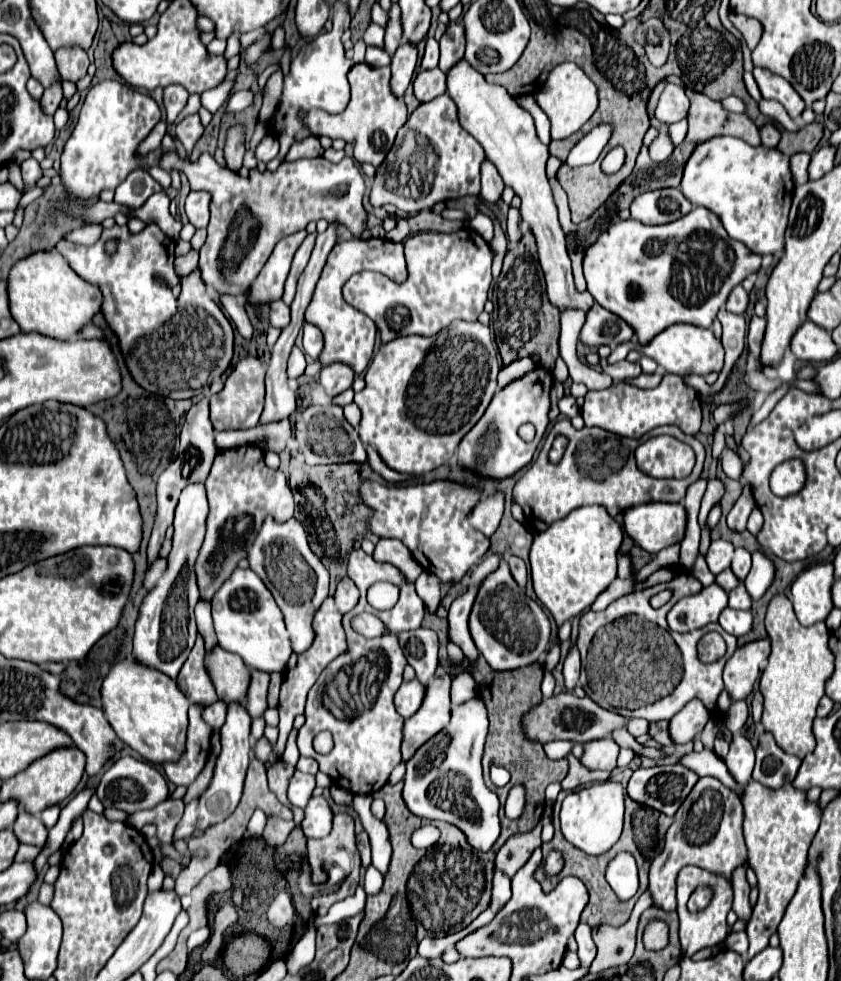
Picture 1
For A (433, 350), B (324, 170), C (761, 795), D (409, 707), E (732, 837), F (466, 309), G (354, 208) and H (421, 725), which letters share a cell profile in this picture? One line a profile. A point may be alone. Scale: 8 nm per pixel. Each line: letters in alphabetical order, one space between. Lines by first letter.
A
B G
C
D
E
F
H

